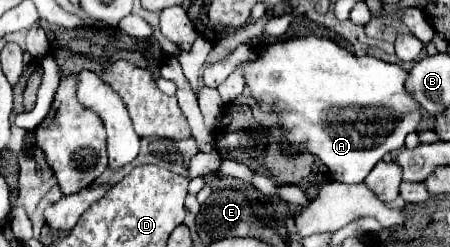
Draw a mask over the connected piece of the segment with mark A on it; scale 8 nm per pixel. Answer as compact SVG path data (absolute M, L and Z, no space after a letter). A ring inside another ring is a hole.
M293 38L267 46L261 54L251 54L251 66L247 68L247 86L263 110L275 110L281 114L281 126L287 132L287 142L293 144L295 152L309 150L329 168L337 182L357 184L363 182L371 168L391 150L403 148L403 140L409 132L417 132L423 116L421 106L405 88L409 76L397 64L383 62L373 56L357 58L351 52L339 48L335 42L325 38Z

